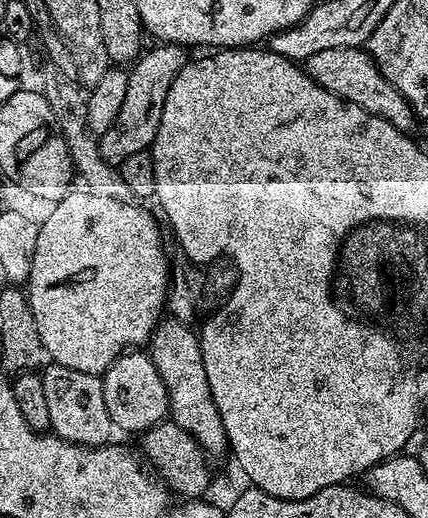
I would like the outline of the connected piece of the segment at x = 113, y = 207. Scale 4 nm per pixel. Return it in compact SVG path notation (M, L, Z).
M92 190L80 191L70 191L48 209L45 221L40 221L27 295L46 357L59 366L101 376L125 352L150 343L167 308L171 267L165 257L158 217L145 209L148 207L129 200L99 198Z

